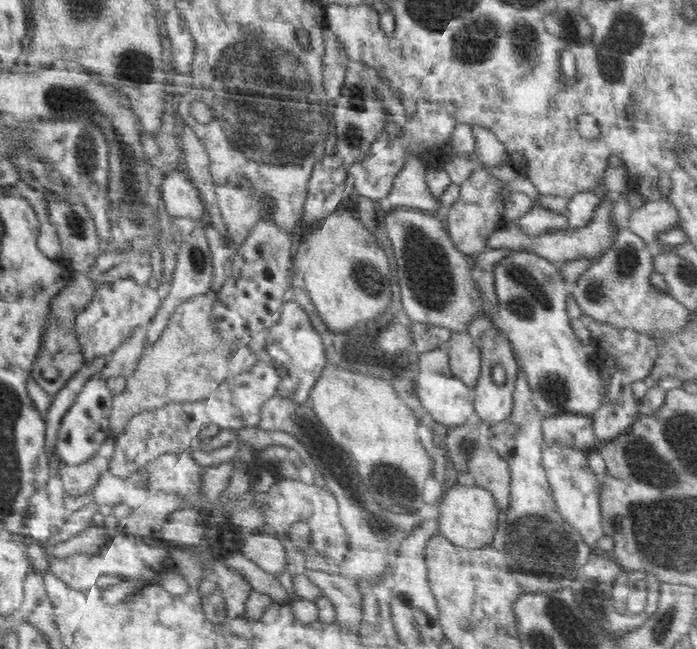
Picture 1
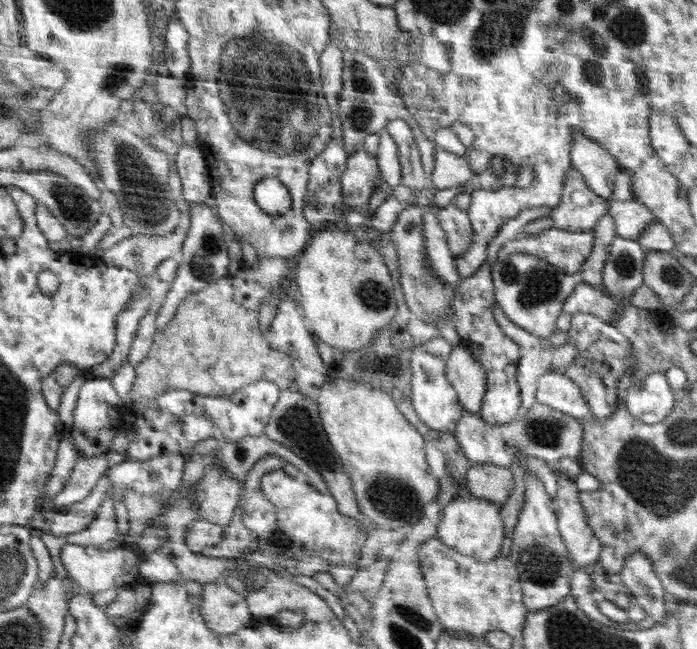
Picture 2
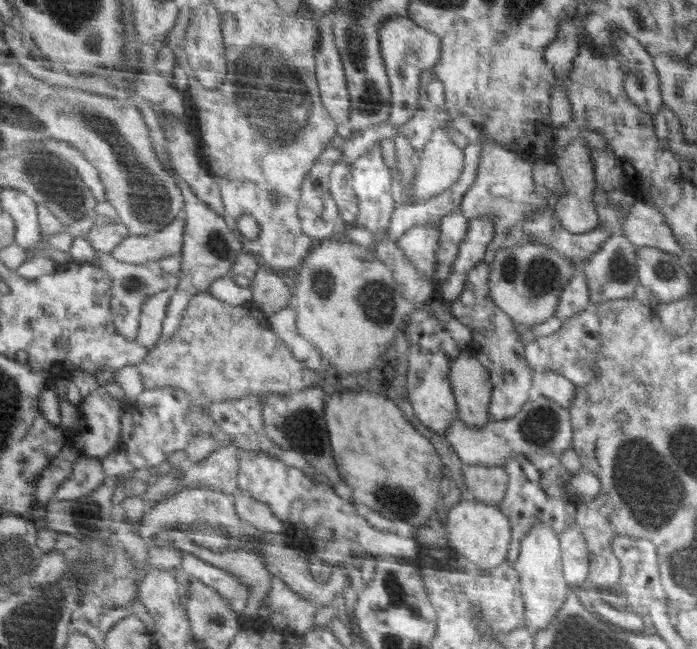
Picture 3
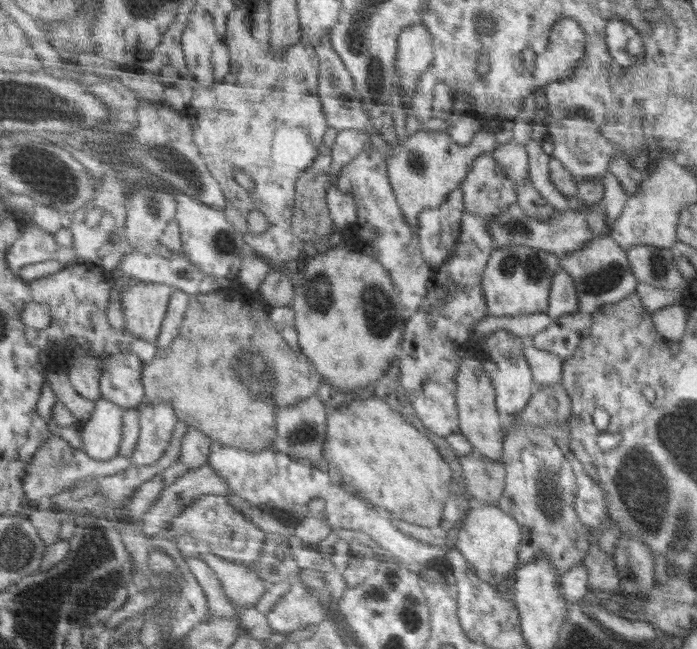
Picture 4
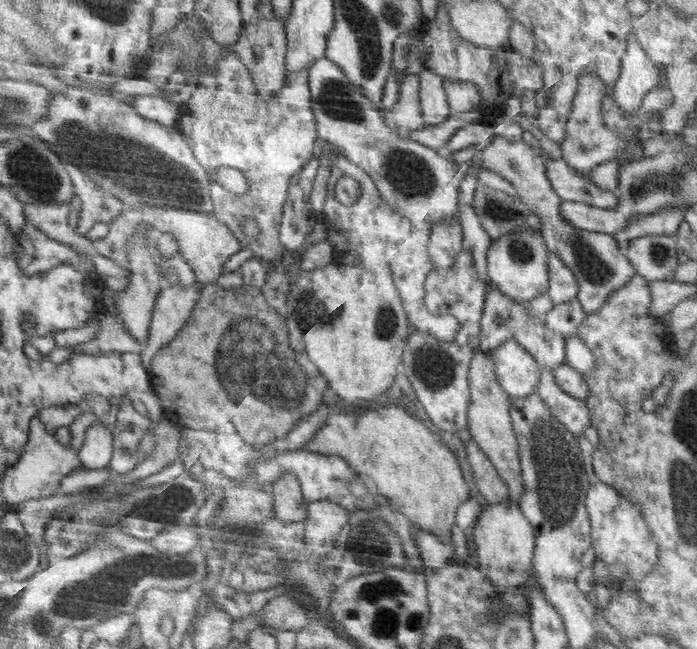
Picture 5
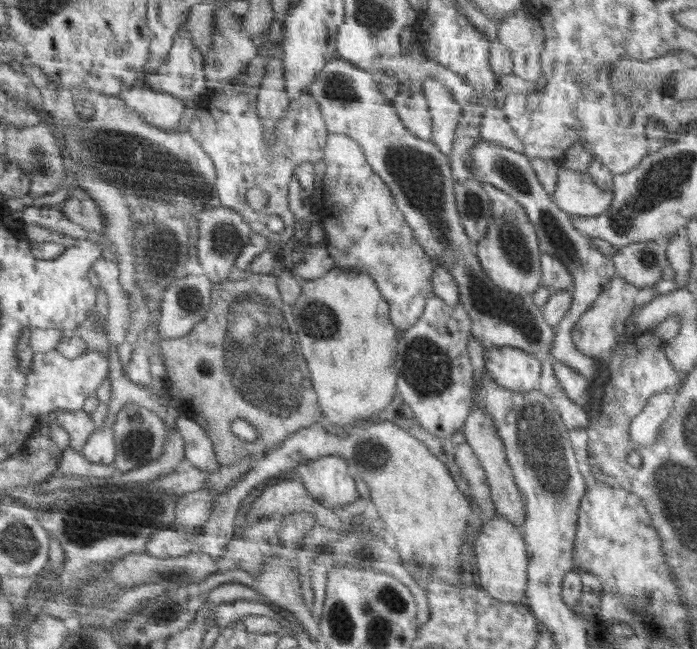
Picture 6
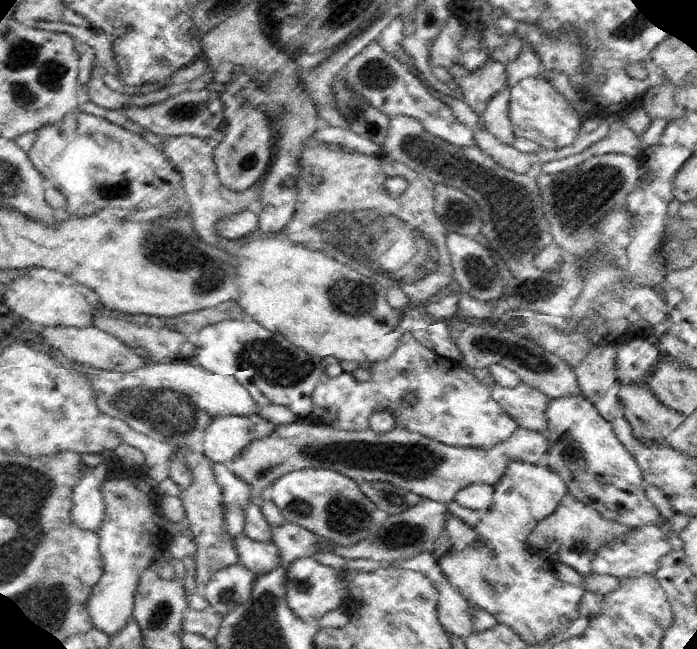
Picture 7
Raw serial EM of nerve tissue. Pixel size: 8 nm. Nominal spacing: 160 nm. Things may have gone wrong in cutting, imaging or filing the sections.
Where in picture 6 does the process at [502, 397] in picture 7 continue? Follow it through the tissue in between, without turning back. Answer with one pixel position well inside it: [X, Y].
[230, 128]

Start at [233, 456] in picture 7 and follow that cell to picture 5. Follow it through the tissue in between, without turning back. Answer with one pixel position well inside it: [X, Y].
[519, 374]

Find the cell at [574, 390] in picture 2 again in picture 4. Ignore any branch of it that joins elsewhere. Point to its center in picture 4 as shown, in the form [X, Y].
[547, 369]

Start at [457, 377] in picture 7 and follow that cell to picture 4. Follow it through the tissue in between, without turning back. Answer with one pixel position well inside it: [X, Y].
[380, 230]

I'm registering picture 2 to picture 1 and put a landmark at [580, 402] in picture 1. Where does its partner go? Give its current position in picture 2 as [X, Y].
[575, 409]

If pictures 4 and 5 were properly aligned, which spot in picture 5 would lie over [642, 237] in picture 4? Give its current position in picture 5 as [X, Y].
[649, 231]

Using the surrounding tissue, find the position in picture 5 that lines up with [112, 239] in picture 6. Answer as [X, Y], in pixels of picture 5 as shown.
[105, 245]

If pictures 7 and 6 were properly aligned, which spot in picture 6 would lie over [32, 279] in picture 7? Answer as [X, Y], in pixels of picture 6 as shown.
[499, 598]

